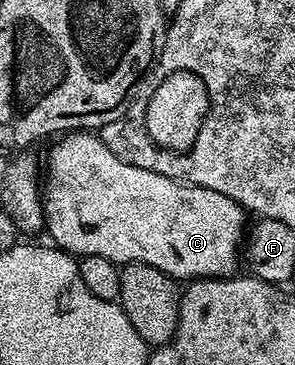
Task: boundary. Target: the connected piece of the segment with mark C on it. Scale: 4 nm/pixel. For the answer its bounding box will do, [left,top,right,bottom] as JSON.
[41,130,249,282]

